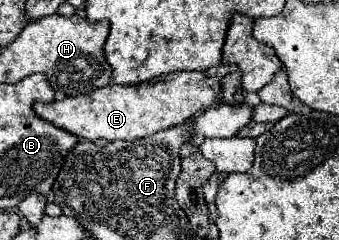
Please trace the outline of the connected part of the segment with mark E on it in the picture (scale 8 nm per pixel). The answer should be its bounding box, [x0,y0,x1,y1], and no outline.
[34,72,222,140]

